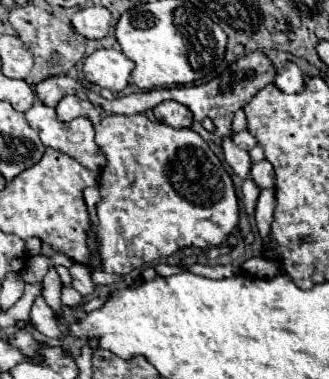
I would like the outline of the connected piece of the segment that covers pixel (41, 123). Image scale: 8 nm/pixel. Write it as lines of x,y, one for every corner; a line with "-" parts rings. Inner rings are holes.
35,103
27,113
25,113
29,125
33,129
39,131
41,135
41,141
45,147
51,147
51,149
57,149
61,153
67,153
69,157
77,159
81,165
85,165
87,169
95,169
99,171
101,167
105,167
105,153
101,151
101,147
93,141
93,123
87,119
87,117
77,117
69,123
63,123
57,119
57,113
53,107
47,107
43,103

